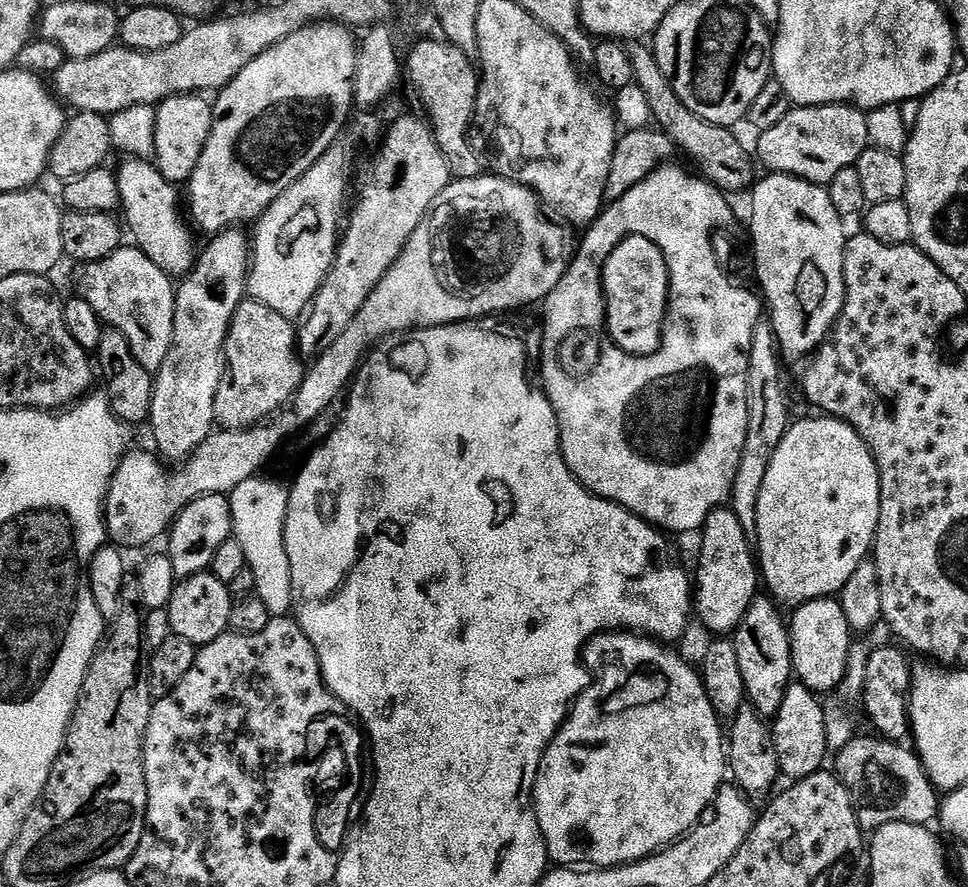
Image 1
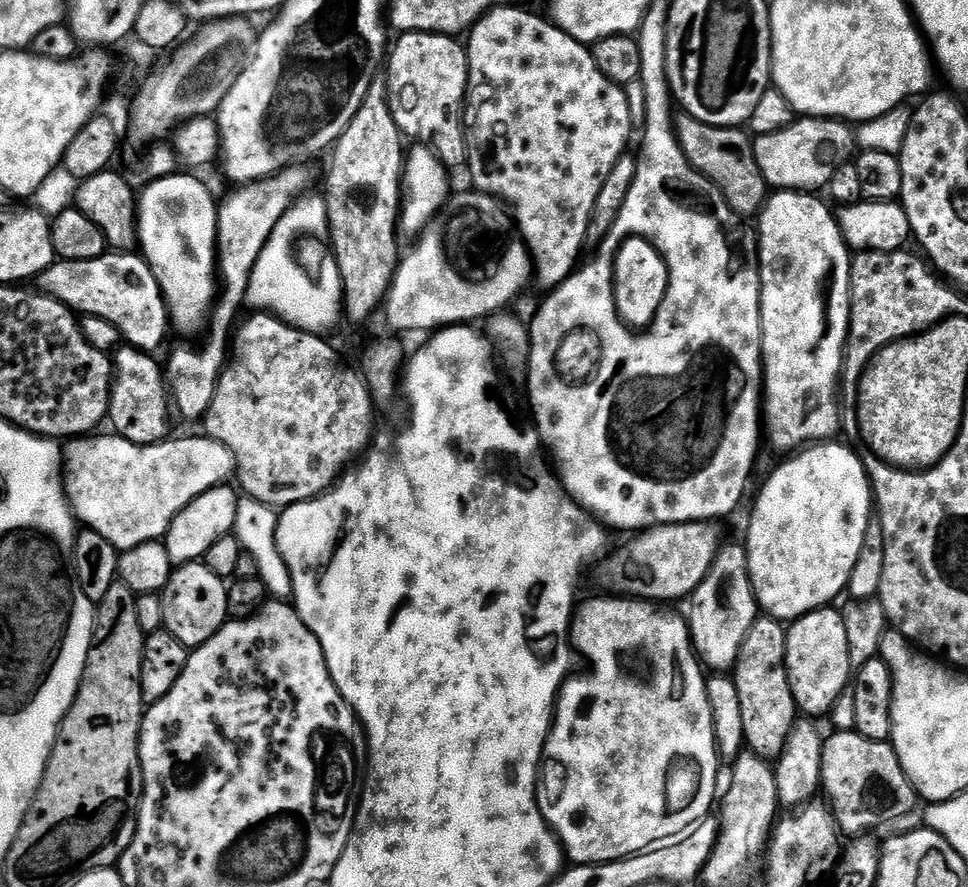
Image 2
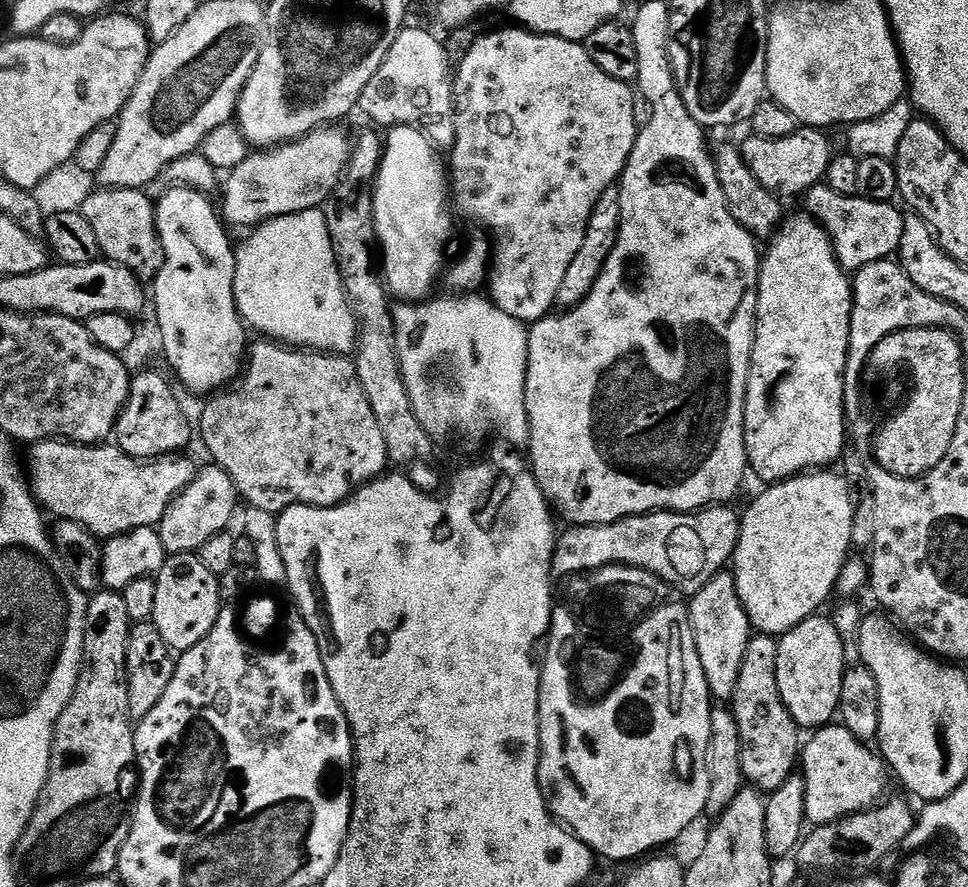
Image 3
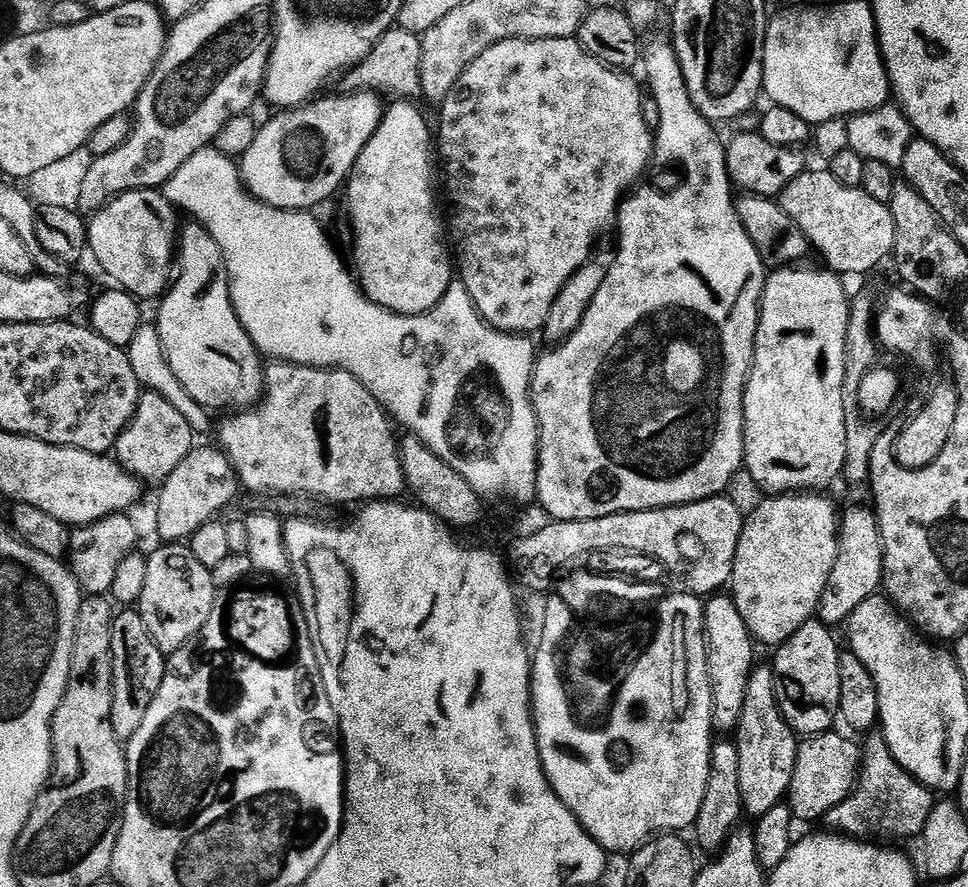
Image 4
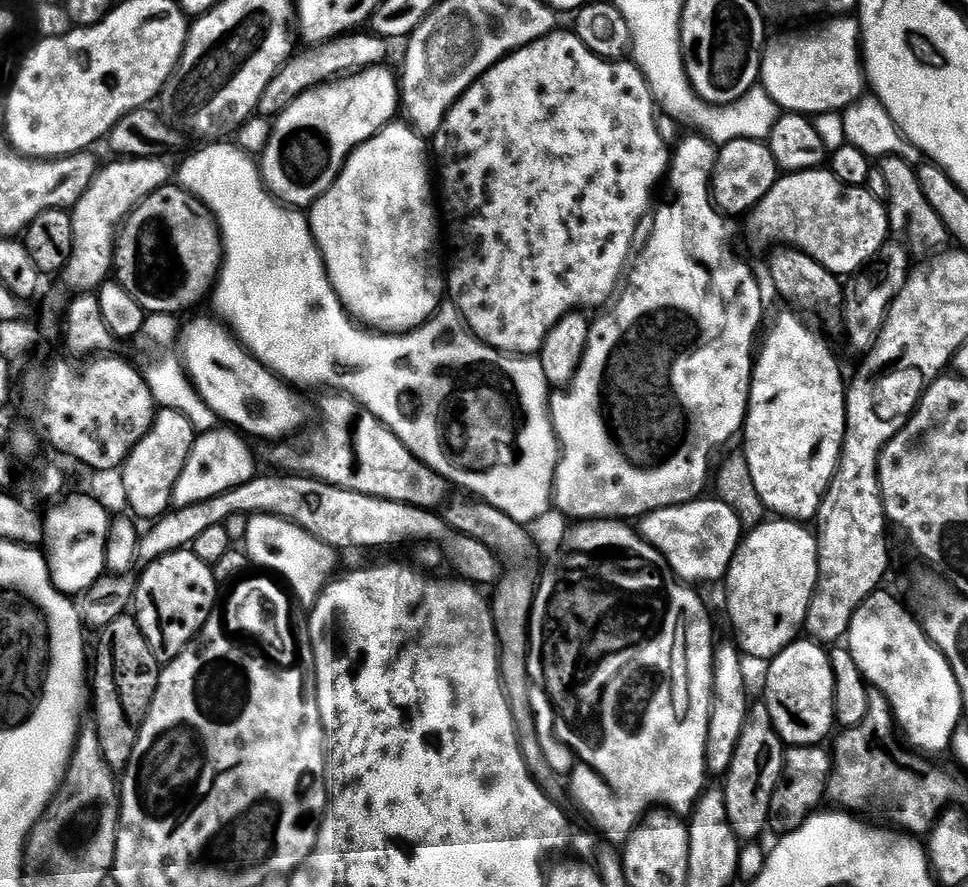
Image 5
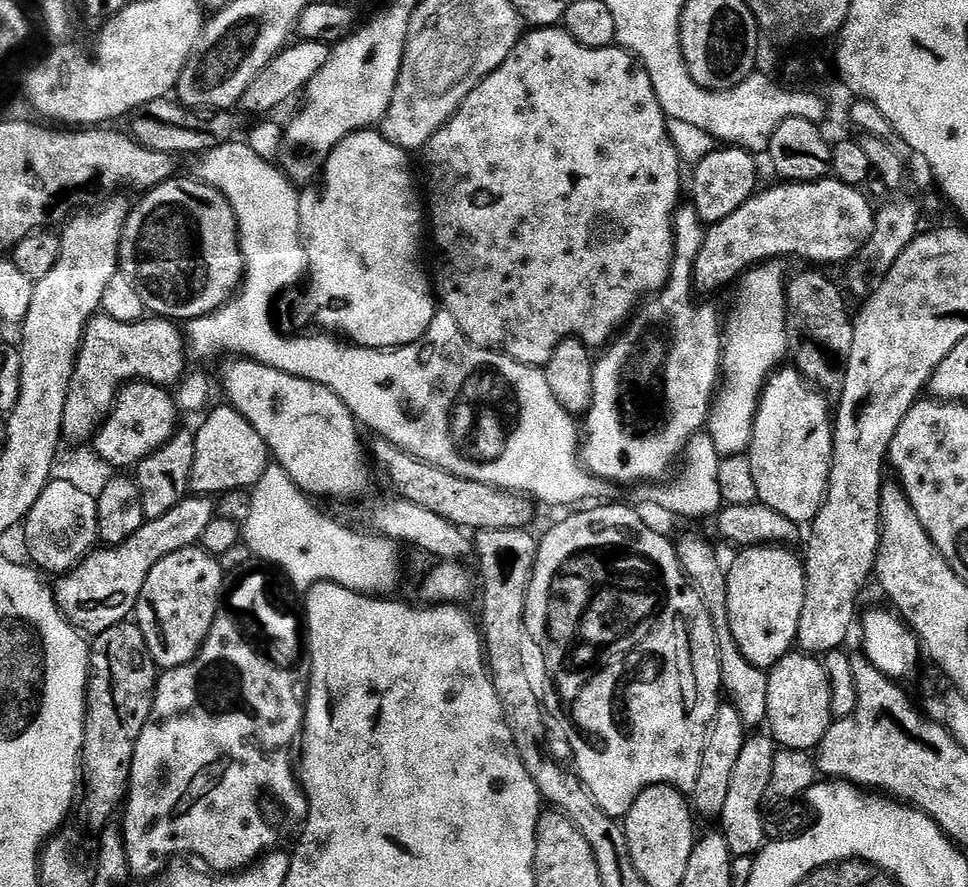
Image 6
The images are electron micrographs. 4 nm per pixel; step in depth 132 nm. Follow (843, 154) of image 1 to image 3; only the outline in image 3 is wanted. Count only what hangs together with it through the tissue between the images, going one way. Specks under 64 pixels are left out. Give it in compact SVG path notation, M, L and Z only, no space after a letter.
M800 126L794 134L786 138L749 135L749 140L745 144L741 143L739 149L746 166L750 166L750 174L754 174L754 178L758 178L758 182L762 182L762 186L766 186L770 194L781 198L803 197L827 177L828 167L834 155L828 135L827 131L818 128Z

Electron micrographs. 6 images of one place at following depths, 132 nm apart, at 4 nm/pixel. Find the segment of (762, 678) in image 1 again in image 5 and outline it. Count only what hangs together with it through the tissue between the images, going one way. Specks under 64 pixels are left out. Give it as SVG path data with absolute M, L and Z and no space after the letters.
M756 702L749 707L746 726L742 726L742 738L738 738L738 750L734 750L732 765L728 767L722 780L724 797L726 798L726 814L730 818L730 826L736 839L741 842L756 842L768 828L770 814L770 798L774 798L774 790L780 784L780 776L784 773L784 753L786 745L776 733L774 722L770 718L770 710L763 702Z

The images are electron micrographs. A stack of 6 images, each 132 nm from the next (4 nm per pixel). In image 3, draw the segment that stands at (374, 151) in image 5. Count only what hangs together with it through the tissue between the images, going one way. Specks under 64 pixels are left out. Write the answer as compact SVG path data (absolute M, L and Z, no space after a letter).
M405 124L387 133L384 157L374 190L374 226L378 256L382 261L382 275L389 293L400 302L423 301L429 295L427 292L435 286L436 279L439 276L441 279L442 269L446 264L444 251L448 248L448 235L452 232L452 220L448 217L450 180L446 175L445 161L444 164L440 161L435 146L428 141L428 135L427 131Z

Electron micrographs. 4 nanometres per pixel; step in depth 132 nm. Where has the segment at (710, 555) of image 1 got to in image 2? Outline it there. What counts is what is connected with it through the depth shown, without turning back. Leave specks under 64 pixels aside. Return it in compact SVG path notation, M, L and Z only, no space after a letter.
M721 543L719 550L716 551L716 557L710 566L710 570L706 574L706 578L702 578L699 586L692 591L690 603L692 605L689 606L688 612L686 611L686 619L688 622L688 634L692 637L692 647L697 657L707 667L709 664L712 670L731 669L736 663L742 638L750 630L750 626L754 626L754 622L758 619L756 595L752 589L750 574L748 573L748 549L743 543Z

